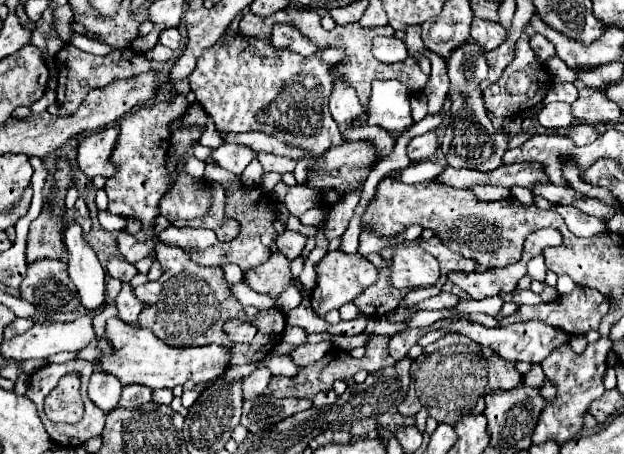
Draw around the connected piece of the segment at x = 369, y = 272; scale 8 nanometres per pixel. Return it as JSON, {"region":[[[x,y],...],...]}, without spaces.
{"region":[[[338,250],[328,252],[324,256],[324,260],[316,266],[316,274],[318,274],[318,284],[312,290],[310,302],[312,302],[312,310],[318,316],[324,316],[334,308],[352,302],[356,296],[360,296],[360,292],[364,292],[370,284],[374,284],[374,280],[378,280],[378,268],[372,262],[368,262],[358,254],[344,254]]]}

